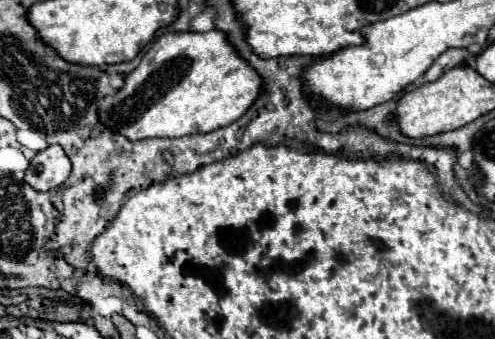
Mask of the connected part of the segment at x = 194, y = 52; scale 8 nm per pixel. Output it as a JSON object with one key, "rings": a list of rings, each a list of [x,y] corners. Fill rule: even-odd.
{"rings":[[[212,29],[208,33],[164,33],[158,37],[150,51],[142,57],[140,65],[124,75],[124,85],[118,93],[98,99],[98,121],[114,133],[124,135],[128,141],[140,141],[150,137],[186,137],[196,133],[210,133],[240,119],[252,101],[258,97],[262,79],[260,75],[238,57],[232,45],[228,45],[226,33]]]}

